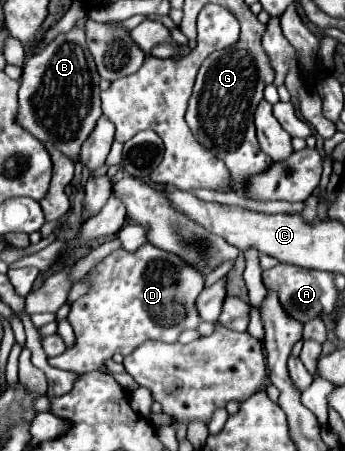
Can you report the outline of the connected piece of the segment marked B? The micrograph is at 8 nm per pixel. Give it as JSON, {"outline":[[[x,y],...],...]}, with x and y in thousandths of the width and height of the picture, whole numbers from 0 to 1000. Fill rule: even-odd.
{"outline":[[[246,40],[229,44],[206,71],[171,75],[130,111],[72,137],[55,195],[55,275],[78,284],[107,310],[154,315],[165,333],[200,350],[229,346],[235,319],[270,293],[293,262],[287,177],[270,124],[246,93]]]}

